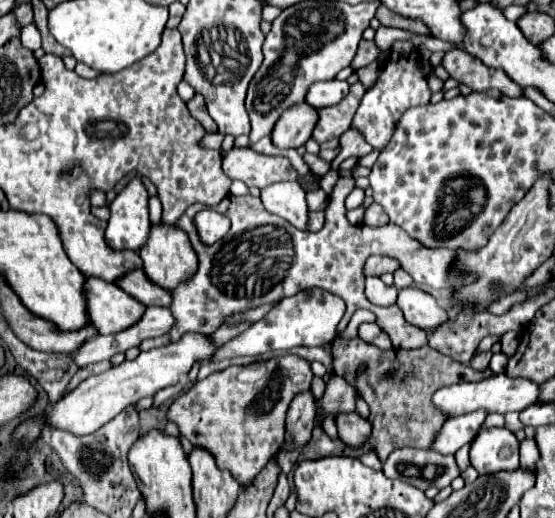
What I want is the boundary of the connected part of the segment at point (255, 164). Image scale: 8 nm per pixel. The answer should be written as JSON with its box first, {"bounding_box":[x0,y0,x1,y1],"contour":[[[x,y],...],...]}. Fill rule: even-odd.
{"bounding_box":[222,146,298,190],"contour":[[[232,146],[230,150],[222,152],[222,170],[228,178],[242,180],[246,186],[258,186],[260,190],[274,182],[298,178],[288,158],[266,156],[254,152],[250,146]]]}

